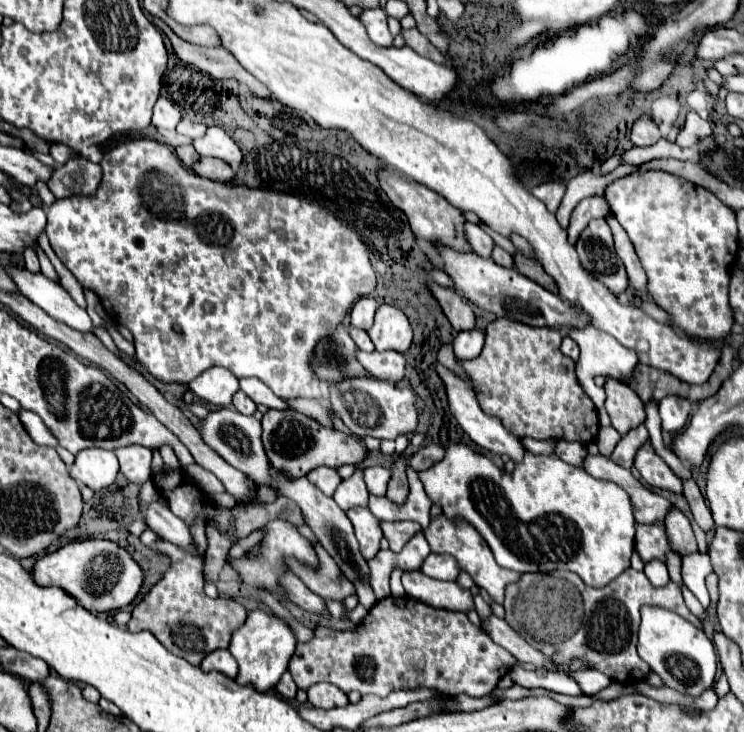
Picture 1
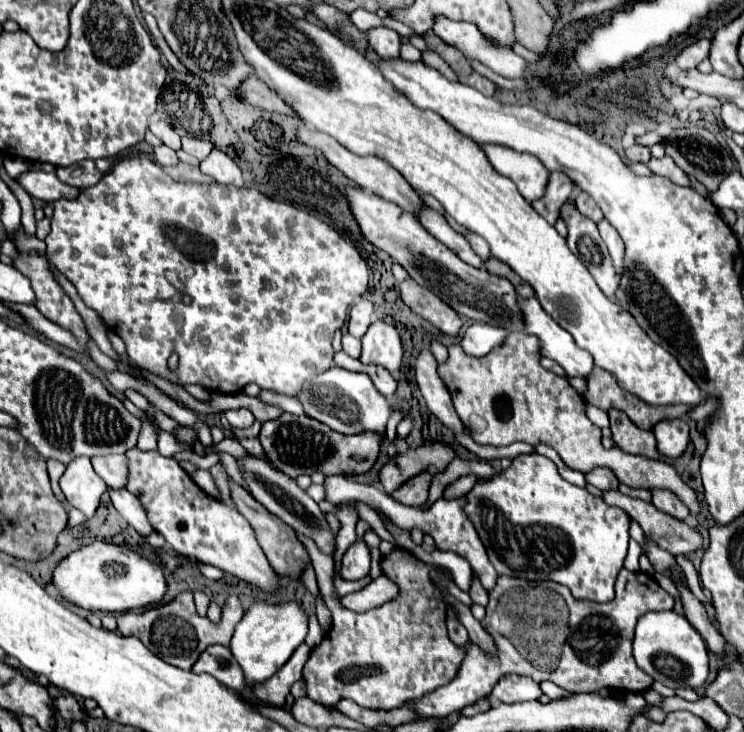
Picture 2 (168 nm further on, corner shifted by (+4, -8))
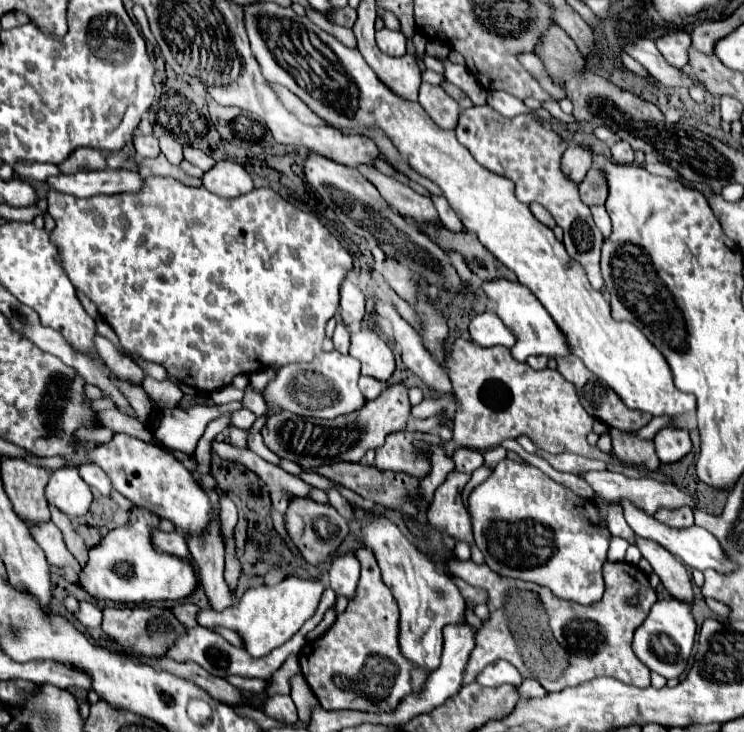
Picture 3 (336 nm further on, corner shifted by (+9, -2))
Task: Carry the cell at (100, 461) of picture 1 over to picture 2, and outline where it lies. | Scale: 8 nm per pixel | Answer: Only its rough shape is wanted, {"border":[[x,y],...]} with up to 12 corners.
{"border":[[90,459],[66,467],[60,489],[90,519],[106,483]]}

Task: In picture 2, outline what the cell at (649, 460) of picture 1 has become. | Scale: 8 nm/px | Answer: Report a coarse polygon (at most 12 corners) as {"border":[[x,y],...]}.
{"border":[[664,489],[652,491],[652,505],[680,521],[688,507]]}

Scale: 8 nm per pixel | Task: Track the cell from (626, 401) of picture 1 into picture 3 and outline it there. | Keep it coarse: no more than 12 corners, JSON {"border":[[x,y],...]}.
{"border":[[609,427],[613,453],[627,463],[659,467],[655,443]]}

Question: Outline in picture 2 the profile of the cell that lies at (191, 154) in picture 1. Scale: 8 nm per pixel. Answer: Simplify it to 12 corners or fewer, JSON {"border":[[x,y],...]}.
{"border":[[166,145],[154,147],[158,165],[176,165],[176,153]]}

